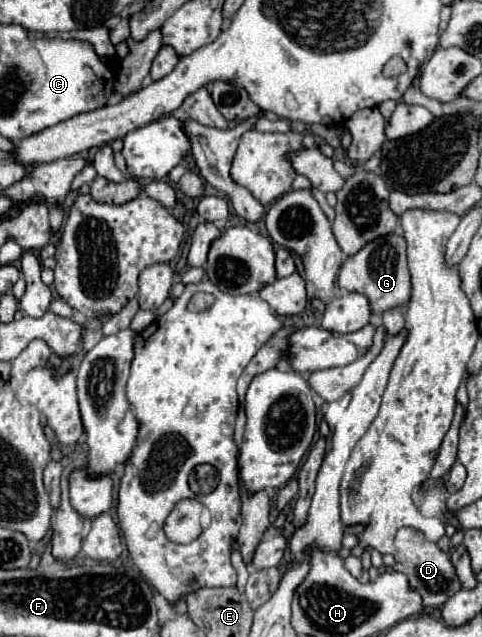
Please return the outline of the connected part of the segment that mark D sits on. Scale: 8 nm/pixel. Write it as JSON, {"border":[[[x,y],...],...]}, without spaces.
{"border":[[[404,528],[396,532],[394,546],[398,552],[394,554],[396,562],[402,564],[402,572],[408,576],[408,584],[412,590],[416,590],[422,596],[424,608],[436,608],[442,606],[450,596],[454,596],[460,590],[460,580],[456,576],[456,570],[450,562],[450,556],[438,548],[436,542],[430,540],[418,540],[418,542],[404,542]]]}

